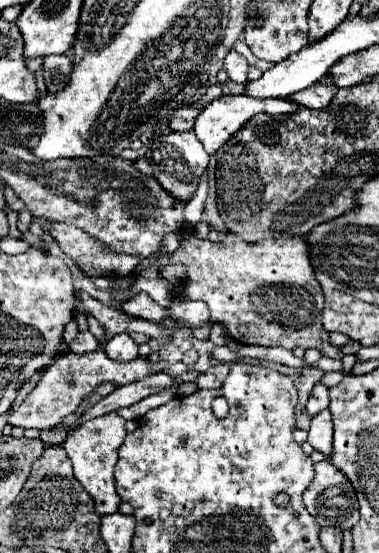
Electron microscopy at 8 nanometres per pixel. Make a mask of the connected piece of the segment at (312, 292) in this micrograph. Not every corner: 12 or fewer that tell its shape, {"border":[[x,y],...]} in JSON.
{"border":[[184,226],[180,298],[240,344],[318,348],[324,296],[304,236],[218,242]]}

